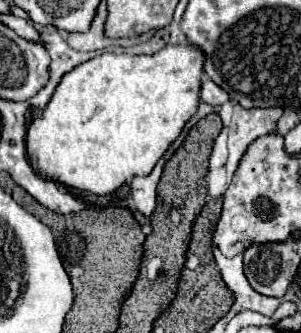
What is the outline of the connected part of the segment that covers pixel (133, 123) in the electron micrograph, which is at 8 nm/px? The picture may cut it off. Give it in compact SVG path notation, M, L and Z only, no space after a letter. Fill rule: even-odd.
M168 44L154 54L140 56L106 52L80 64L62 78L42 118L32 120L26 140L30 162L38 166L36 170L48 180L94 194L110 194L120 188L126 178L150 174L168 146L180 136L184 124L196 114L202 72L204 54L194 44Z

